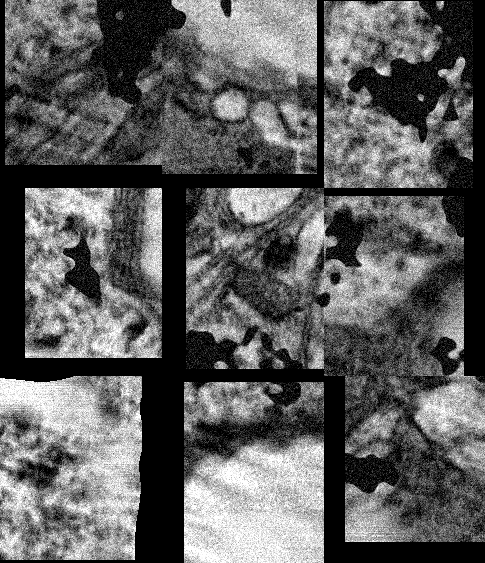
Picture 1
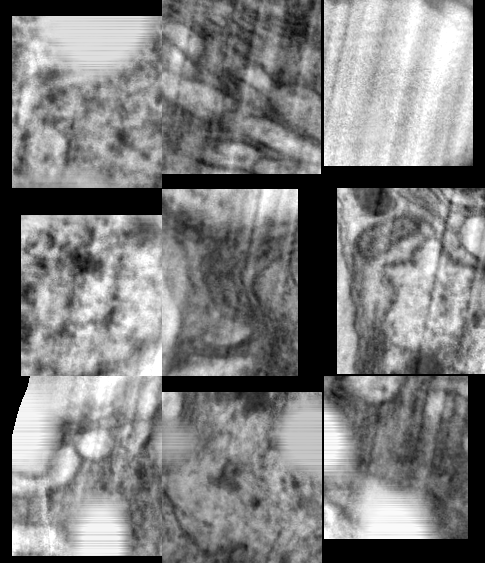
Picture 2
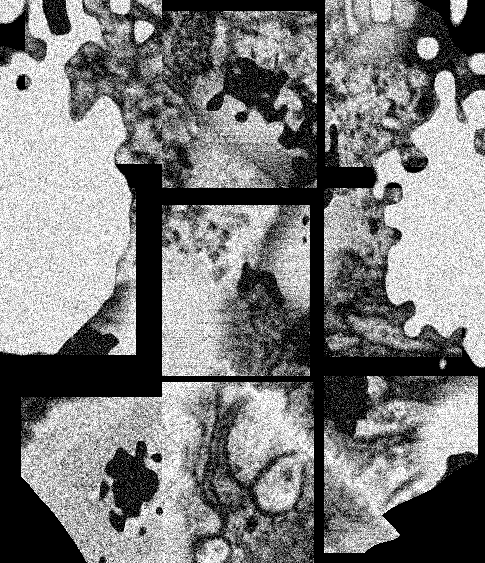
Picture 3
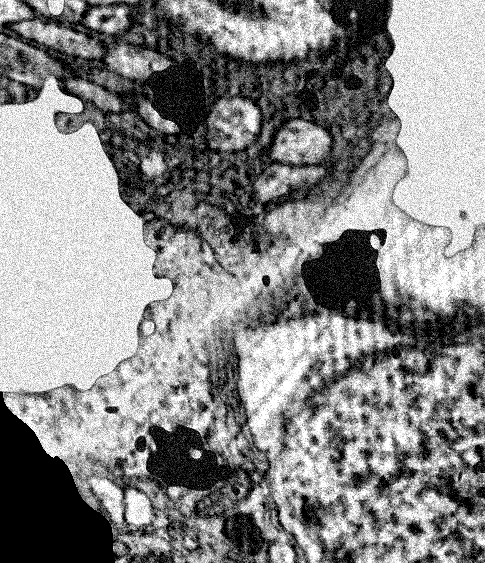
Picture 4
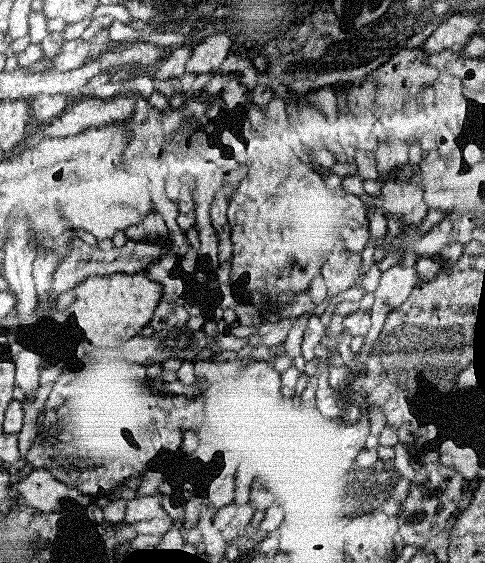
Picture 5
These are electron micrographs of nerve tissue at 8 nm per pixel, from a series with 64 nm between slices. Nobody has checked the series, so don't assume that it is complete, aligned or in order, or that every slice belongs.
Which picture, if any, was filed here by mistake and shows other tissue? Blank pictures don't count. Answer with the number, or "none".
5

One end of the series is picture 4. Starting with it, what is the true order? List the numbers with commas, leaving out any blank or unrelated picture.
4, 2, 1, 3

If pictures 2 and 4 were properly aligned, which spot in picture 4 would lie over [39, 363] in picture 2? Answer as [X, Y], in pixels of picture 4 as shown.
[400, 374]

